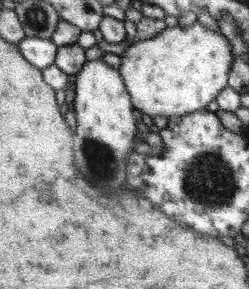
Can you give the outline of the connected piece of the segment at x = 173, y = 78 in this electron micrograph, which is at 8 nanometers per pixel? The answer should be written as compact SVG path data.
M198 21L189 27L177 25L167 27L155 37L135 40L121 55L119 72L124 77L128 94L132 95L133 107L149 117L184 116L194 111L203 110L215 101L221 90L228 86L233 63L233 51L227 36L208 30Z

